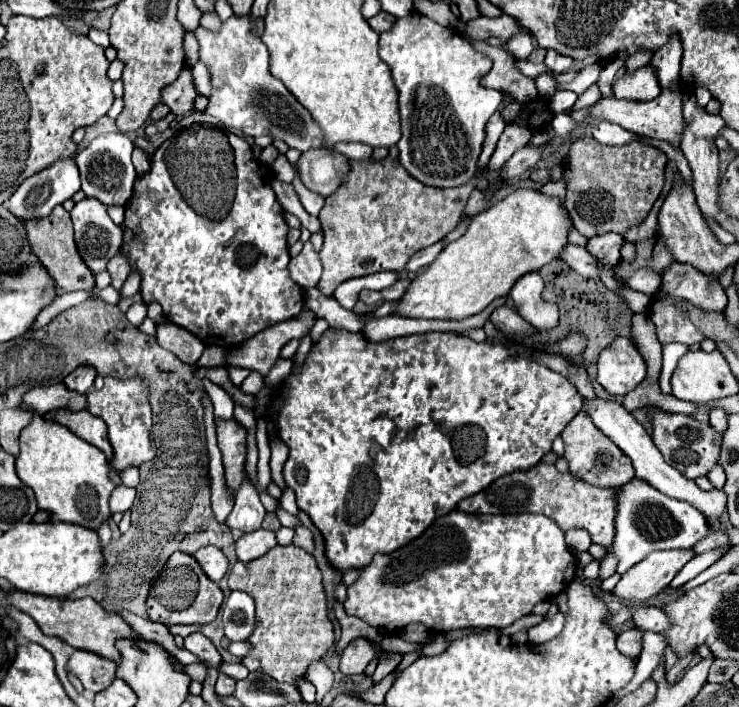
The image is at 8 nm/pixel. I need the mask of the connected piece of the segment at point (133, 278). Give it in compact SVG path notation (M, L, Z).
M132 271L132 273L128 275L128 279L126 279L120 295L122 295L122 297L134 297L138 291L140 291L140 275L138 275L138 271Z

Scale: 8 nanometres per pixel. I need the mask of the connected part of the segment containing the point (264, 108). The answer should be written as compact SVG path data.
M250 15L246 17L230 17L218 33L212 33L204 27L194 31L200 43L200 61L208 65L212 73L214 95L210 97L210 105L206 113L216 117L228 127L240 129L244 135L258 137L270 135L272 139L282 139L288 147L298 149L300 153L308 149L332 149L348 159L366 159L372 155L372 149L362 143L336 143L324 145L324 133L312 115L294 99L294 95L276 81L268 71L268 51L266 45L260 41L262 23L252 25Z

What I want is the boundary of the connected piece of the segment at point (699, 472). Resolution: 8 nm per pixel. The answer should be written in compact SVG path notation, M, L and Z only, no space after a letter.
M654 413L650 417L652 423L652 439L654 445L660 449L662 457L676 467L684 477L688 479L696 479L706 475L714 463L718 463L718 455L720 455L720 443L722 437L714 433L714 429L708 423L700 423L694 417L688 415L672 415L672 413Z

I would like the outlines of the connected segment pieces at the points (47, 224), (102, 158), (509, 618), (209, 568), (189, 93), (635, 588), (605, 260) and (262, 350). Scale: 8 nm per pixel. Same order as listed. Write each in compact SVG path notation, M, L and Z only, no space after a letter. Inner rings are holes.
M70 199L62 207L56 207L50 217L36 219L34 223L24 223L30 247L34 255L40 259L40 263L46 267L48 275L54 279L58 291L80 291L80 289L90 289L94 285L94 277L90 275L90 271L86 271L86 265L82 263L82 257L78 255L74 245L74 231L68 213L72 211L72 207L74 201Z
M124 133L100 135L86 149L82 149L76 157L76 165L80 169L82 191L86 193L86 197L94 197L104 205L126 207L126 203L132 197L132 187L136 181L132 151L134 151L134 143Z
M452 511L444 517L438 517L418 539L414 539L412 543L408 543L406 547L390 553L390 555L376 555L374 561L360 573L358 581L348 587L348 599L344 603L344 609L348 615L360 617L362 621L366 621L372 627L380 627L388 633L392 631L400 631L402 627L410 625L410 623L422 623L432 631L452 631L452 629L466 629L466 627L508 627L510 623L514 623L516 619L530 615L534 605L546 599L552 599L554 595L558 595L560 591L564 591L576 573L576 561L574 555L568 551L566 543L564 543L564 531L560 531L560 527L556 527L556 523L548 517L542 515L534 515L534 513L524 513L524 515L470 515L470 513L462 513L462 511Z
M214 545L200 547L192 557L200 563L202 571L204 571L212 581L216 581L216 583L218 583L218 581L226 575L226 571L228 571L228 559L226 559L226 555L224 555L222 551L218 551L218 547L214 547Z
M184 69L182 75L176 79L176 83L166 87L166 91L162 91L162 103L168 105L174 115L184 115L192 111L196 97L198 97L198 91L194 87L190 69Z
M690 549L686 551L655 551L650 553L642 563L636 563L626 571L612 595L628 601L646 601L666 589L672 577L694 557Z
M604 233L588 239L586 251L596 257L598 265L604 269L610 269L616 261L620 261L620 245L622 245L622 235L618 233Z
M304 309L298 319L276 323L274 327L268 327L266 331L260 331L258 335L246 339L246 343L242 343L227 355L226 363L234 367L254 369L262 377L266 377L270 367L276 363L280 349L292 337L302 337L304 333L308 333L314 321L316 321L314 313Z

